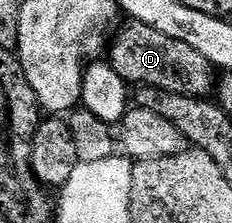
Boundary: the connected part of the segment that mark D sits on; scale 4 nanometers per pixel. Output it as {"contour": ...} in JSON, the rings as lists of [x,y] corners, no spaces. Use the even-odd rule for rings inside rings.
{"contour":[[[132,19],[124,23],[126,25],[122,24],[116,30],[108,46],[107,60],[130,87],[146,85],[152,89],[171,91],[175,95],[202,99],[208,98],[214,92],[215,66],[206,57],[199,55],[195,47],[187,47],[187,43],[171,39],[171,35],[163,35],[163,31],[147,27],[147,23],[139,23]]]}

